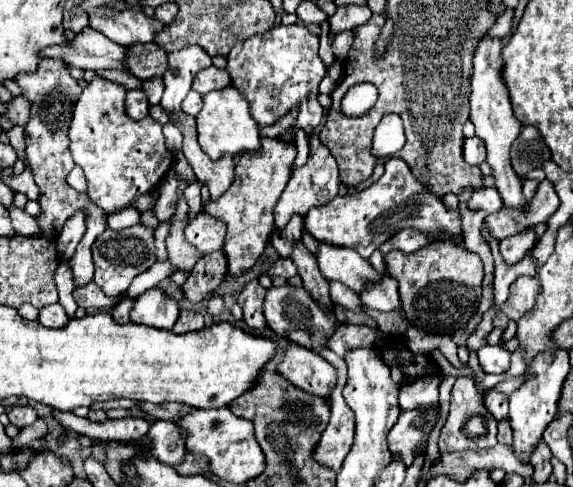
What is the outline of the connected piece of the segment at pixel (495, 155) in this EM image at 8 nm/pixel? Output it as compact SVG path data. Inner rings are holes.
M483 38L475 50L473 56L473 76L471 76L471 96L469 96L469 120L475 124L475 134L485 142L487 146L487 164L493 170L493 178L495 178L495 188L503 198L503 204L507 208L513 210L525 210L527 208L527 200L521 192L523 180L517 178L517 174L513 172L513 168L509 166L509 148L513 144L513 140L517 138L517 134L521 132L521 122L515 118L513 110L511 110L511 102L509 102L509 92L505 88L505 84L501 82L501 40L489 40Z

